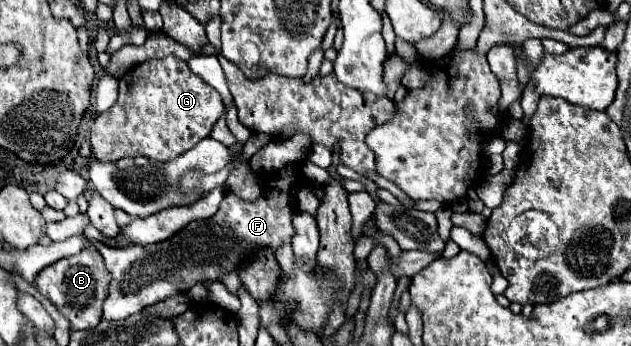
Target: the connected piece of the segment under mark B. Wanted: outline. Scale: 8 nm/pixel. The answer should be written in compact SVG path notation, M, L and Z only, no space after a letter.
M84 248L80 254L58 260L44 268L36 278L36 288L72 322L72 330L96 328L102 320L102 304L110 288L110 272L104 266L102 256L94 248Z

